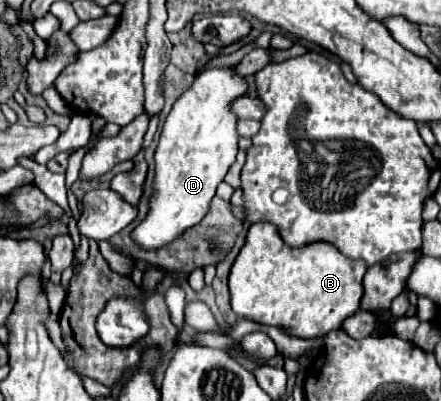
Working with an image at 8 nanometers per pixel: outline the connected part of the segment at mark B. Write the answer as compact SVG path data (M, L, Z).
M257 222L251 224L245 246L241 248L229 274L231 308L239 318L251 318L261 324L279 326L299 338L319 338L329 334L331 330L337 330L345 318L353 316L359 310L365 272L367 264L363 260L345 258L335 250L335 246L327 242L311 242L299 248L291 248L283 242L275 224Z

